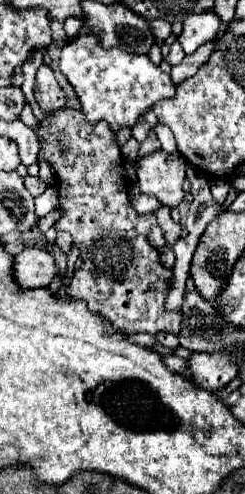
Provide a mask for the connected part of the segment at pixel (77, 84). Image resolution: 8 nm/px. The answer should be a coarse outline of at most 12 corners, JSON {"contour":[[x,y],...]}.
{"contour":[[93,34],[61,48],[83,116],[133,128],[175,96],[149,56]]}

